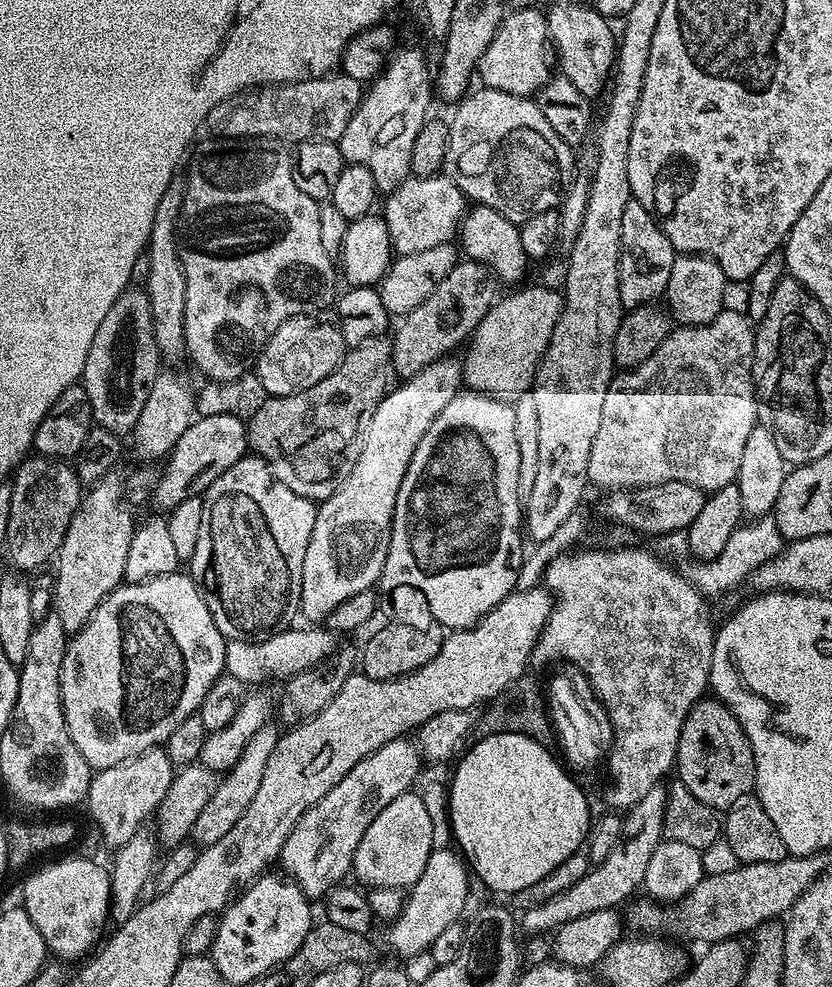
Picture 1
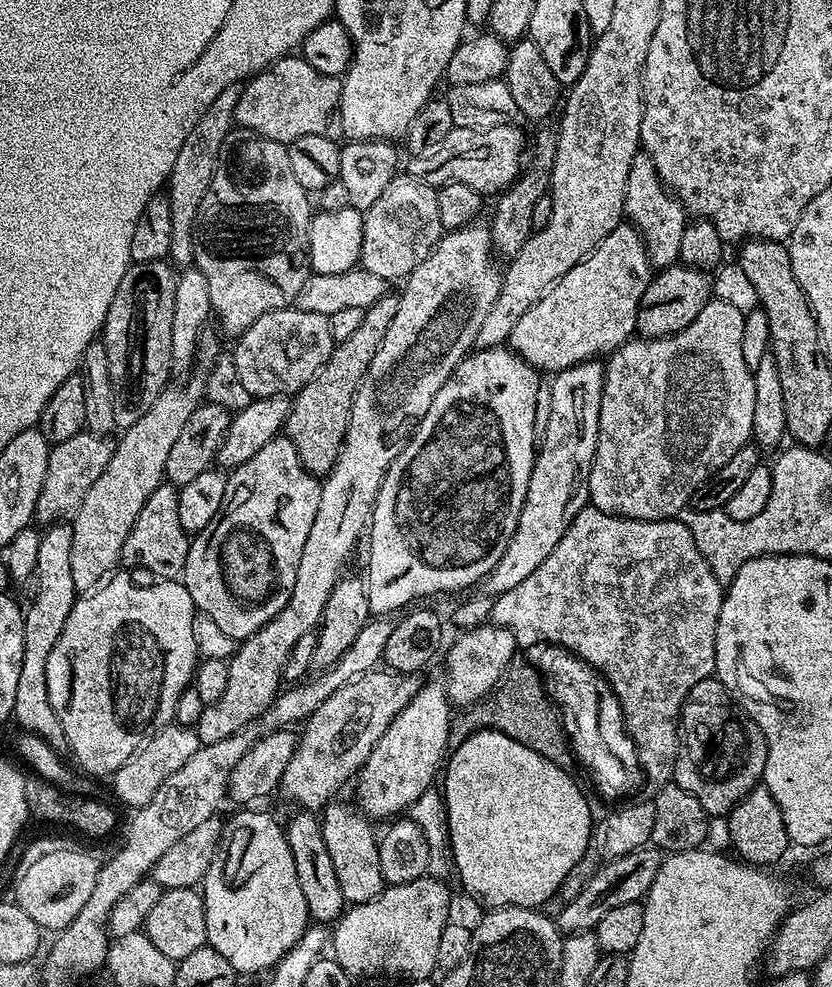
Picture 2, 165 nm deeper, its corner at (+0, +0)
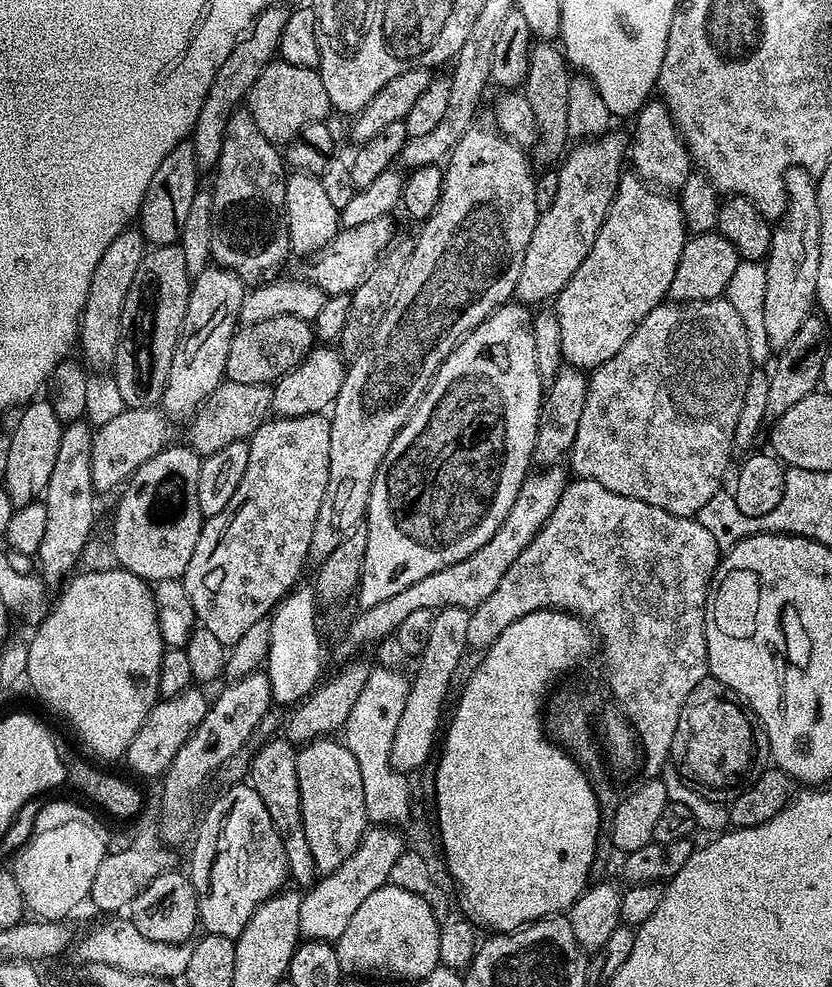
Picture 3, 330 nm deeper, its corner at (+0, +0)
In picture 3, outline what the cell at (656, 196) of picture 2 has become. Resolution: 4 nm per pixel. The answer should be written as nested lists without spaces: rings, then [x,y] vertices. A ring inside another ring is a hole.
[[[649,99],[636,113],[634,123],[636,125],[632,128],[632,140],[630,136],[630,164],[636,175],[657,189],[679,190],[686,178],[690,178],[694,165],[684,138],[676,129],[674,118],[663,99]]]

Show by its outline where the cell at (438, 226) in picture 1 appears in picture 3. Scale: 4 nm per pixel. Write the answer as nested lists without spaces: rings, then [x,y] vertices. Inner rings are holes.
[[[388,216],[375,218],[374,221],[362,225],[346,228],[336,233],[336,237],[314,256],[303,261],[303,279],[311,284],[317,284],[325,297],[351,294],[368,276],[368,272],[375,266],[382,253],[393,243],[392,224]]]

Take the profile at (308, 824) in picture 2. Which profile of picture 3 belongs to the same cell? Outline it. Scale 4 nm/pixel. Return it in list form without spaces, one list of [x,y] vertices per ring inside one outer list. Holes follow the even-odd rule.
[[[287,738],[279,739],[268,740],[256,753],[251,753],[246,776],[258,798],[262,798],[266,810],[270,810],[274,830],[278,830],[278,838],[282,838],[289,877],[293,881],[296,879],[301,889],[307,890],[316,883],[318,873],[314,866],[314,854],[310,854],[310,842],[306,842],[306,826],[302,826],[302,802],[296,769],[297,749]]]

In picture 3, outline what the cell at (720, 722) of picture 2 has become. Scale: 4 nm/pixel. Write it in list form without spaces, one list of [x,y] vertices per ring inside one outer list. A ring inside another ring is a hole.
[[[709,674],[705,680],[698,682],[698,686],[694,686],[694,690],[690,690],[690,698],[686,698],[682,714],[678,714],[678,730],[674,730],[670,760],[673,765],[676,763],[675,771],[688,787],[720,804],[728,804],[747,790],[770,764],[768,739],[759,720],[737,700],[735,692]]]

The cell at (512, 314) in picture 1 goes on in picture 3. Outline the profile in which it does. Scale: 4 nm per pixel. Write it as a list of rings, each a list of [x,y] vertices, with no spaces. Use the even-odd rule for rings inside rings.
[[[628,170],[621,175],[590,254],[586,254],[582,266],[574,270],[570,282],[554,300],[558,326],[562,326],[562,354],[571,367],[595,370],[614,358],[614,354],[618,354],[618,350],[630,342],[630,334],[638,330],[642,318],[646,318],[650,310],[665,303],[670,282],[674,282],[674,270],[678,270],[684,243],[690,235],[684,224],[679,199],[672,197],[671,200],[668,196],[671,195],[641,180],[635,171]]]

